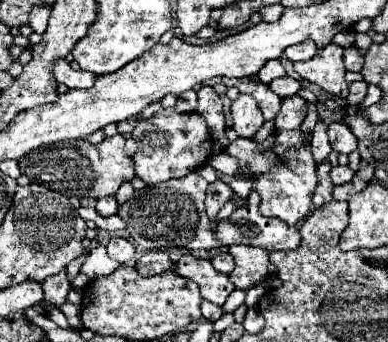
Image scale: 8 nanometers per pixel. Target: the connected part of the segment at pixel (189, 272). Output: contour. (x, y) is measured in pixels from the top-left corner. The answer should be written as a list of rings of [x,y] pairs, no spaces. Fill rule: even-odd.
[[[184,255],[178,261],[176,273],[180,277],[188,277],[200,285],[200,293],[206,301],[214,305],[224,305],[226,297],[234,291],[234,285],[230,283],[228,275],[222,275],[212,267],[208,259],[198,259],[194,255]]]

